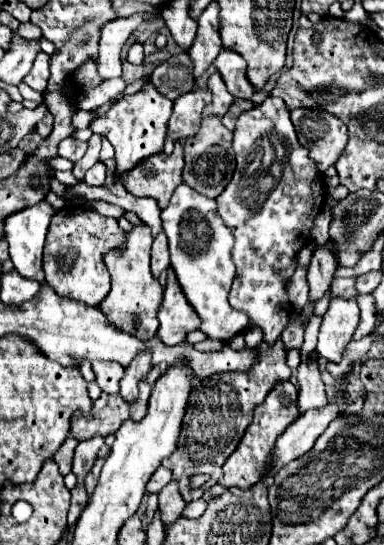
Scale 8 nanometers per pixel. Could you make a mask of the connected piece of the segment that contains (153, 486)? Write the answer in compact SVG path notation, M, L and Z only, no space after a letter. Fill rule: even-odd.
M159 466L157 472L151 476L151 480L147 482L147 492L159 492L171 480L173 480L173 472L167 470L167 468L163 468L163 466Z

